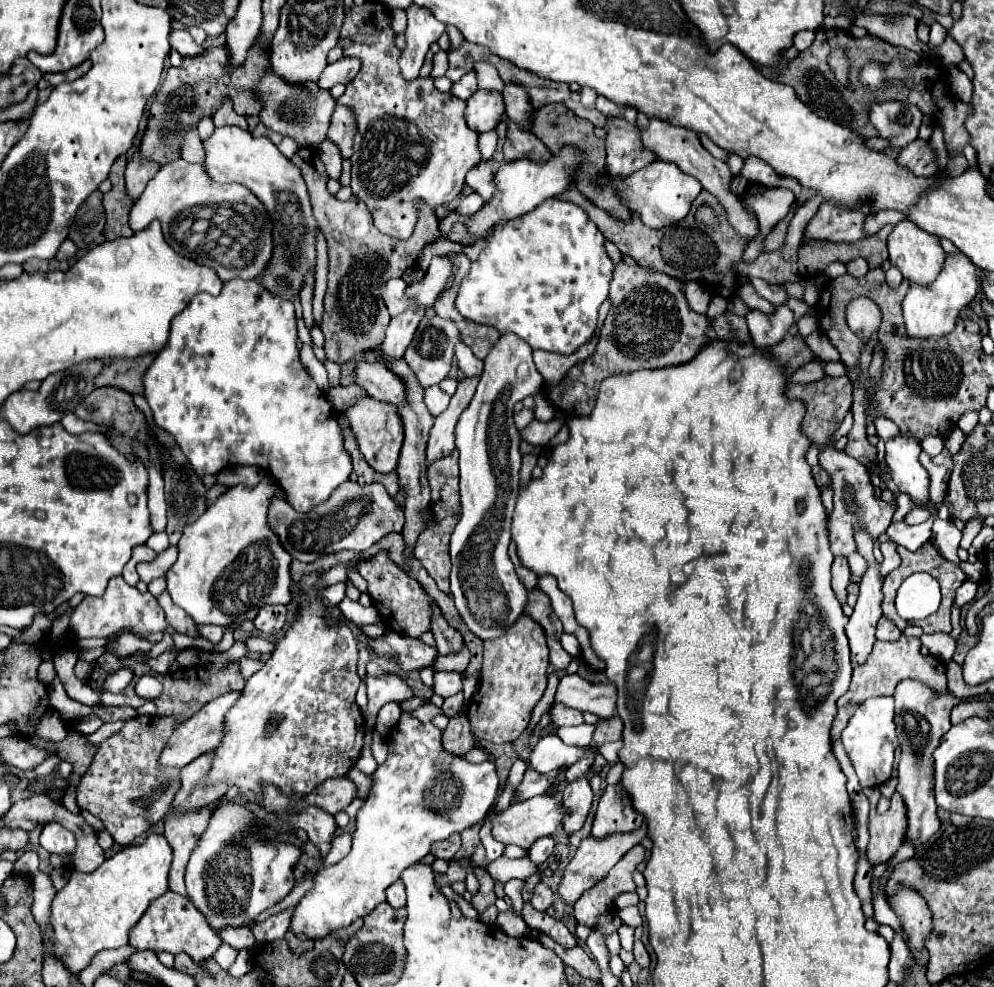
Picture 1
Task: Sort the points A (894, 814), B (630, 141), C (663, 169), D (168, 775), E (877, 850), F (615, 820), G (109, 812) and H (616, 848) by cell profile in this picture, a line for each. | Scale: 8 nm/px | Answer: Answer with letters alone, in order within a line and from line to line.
A E
B
C
D G
F
H

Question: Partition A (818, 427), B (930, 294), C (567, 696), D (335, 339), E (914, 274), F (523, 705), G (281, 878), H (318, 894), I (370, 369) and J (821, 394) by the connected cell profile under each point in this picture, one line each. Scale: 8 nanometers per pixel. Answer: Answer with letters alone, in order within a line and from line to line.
A J
B
C
D
E
F
G
H
I

